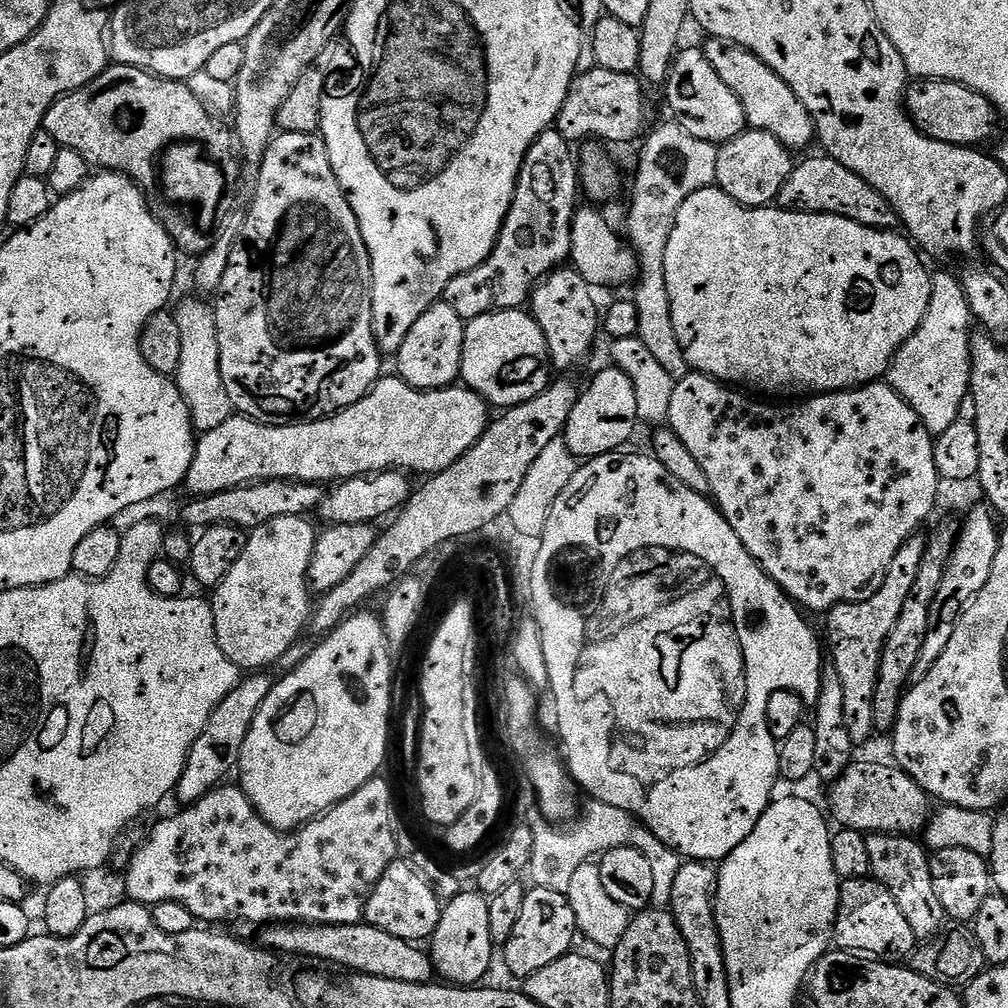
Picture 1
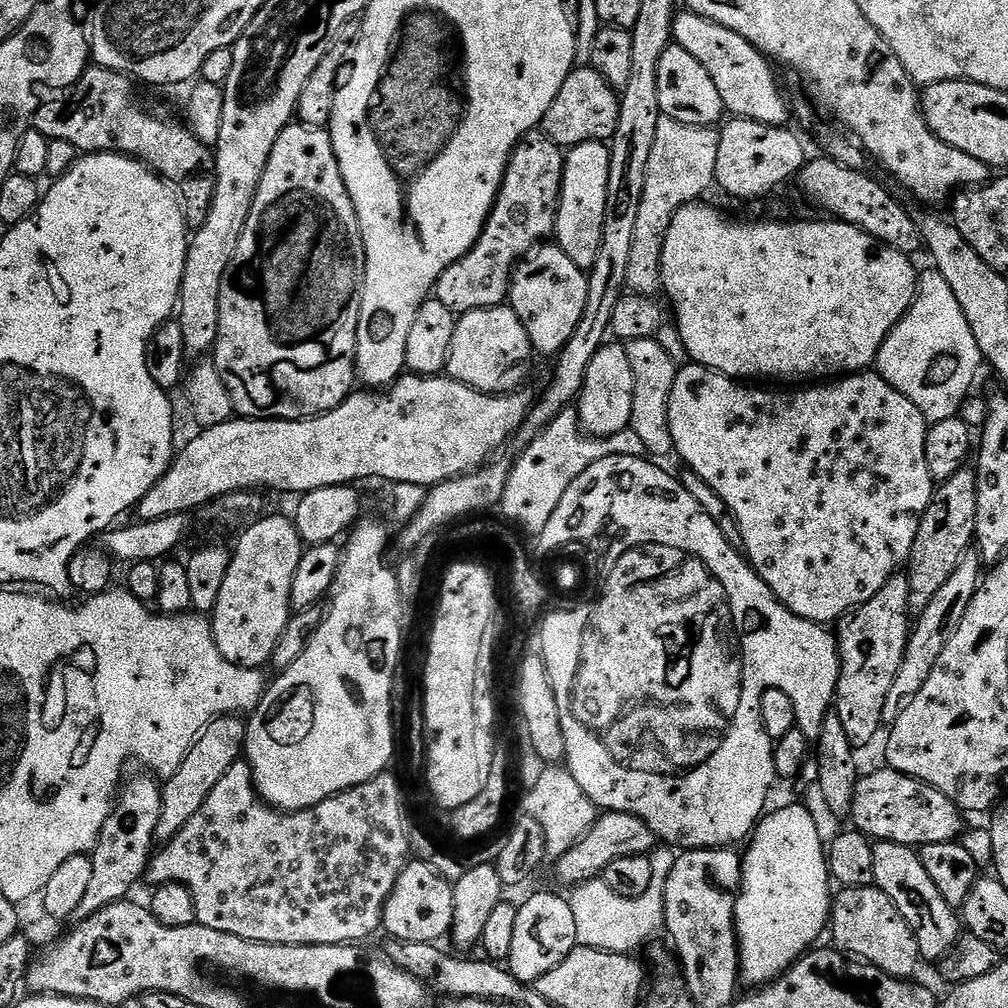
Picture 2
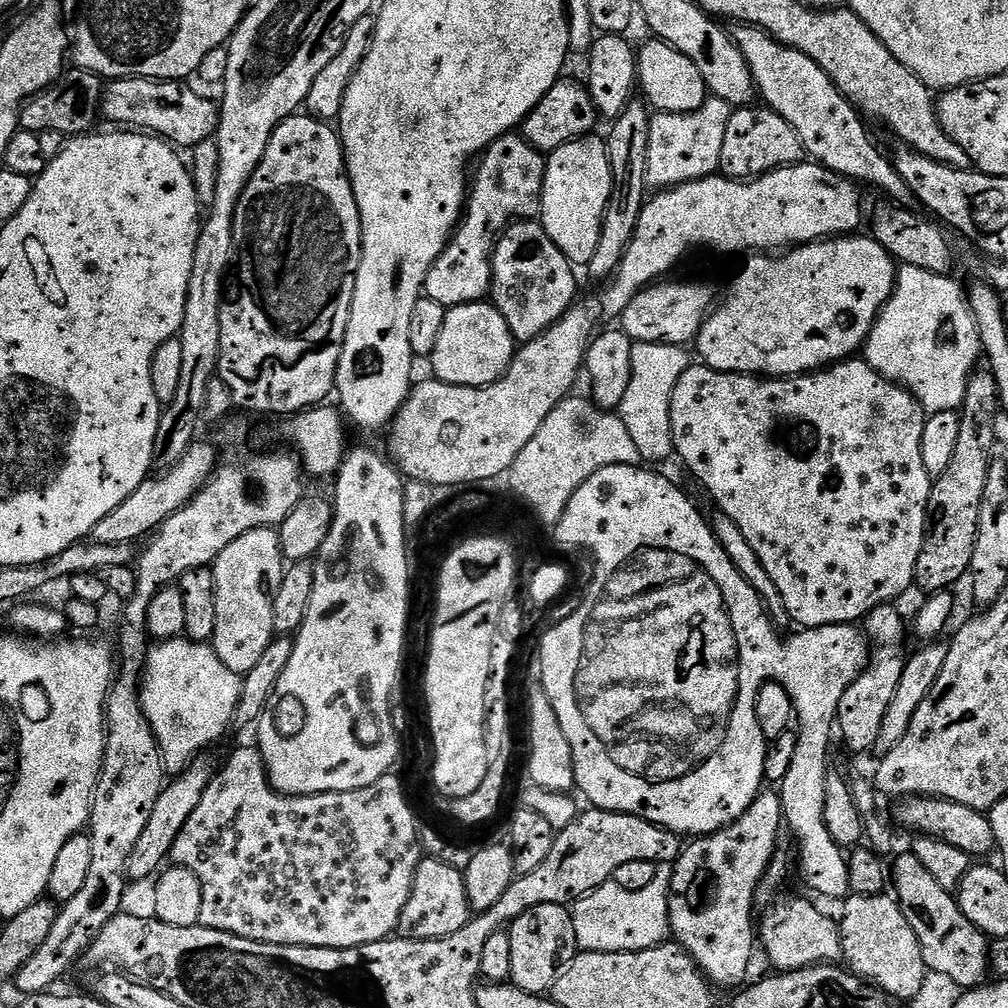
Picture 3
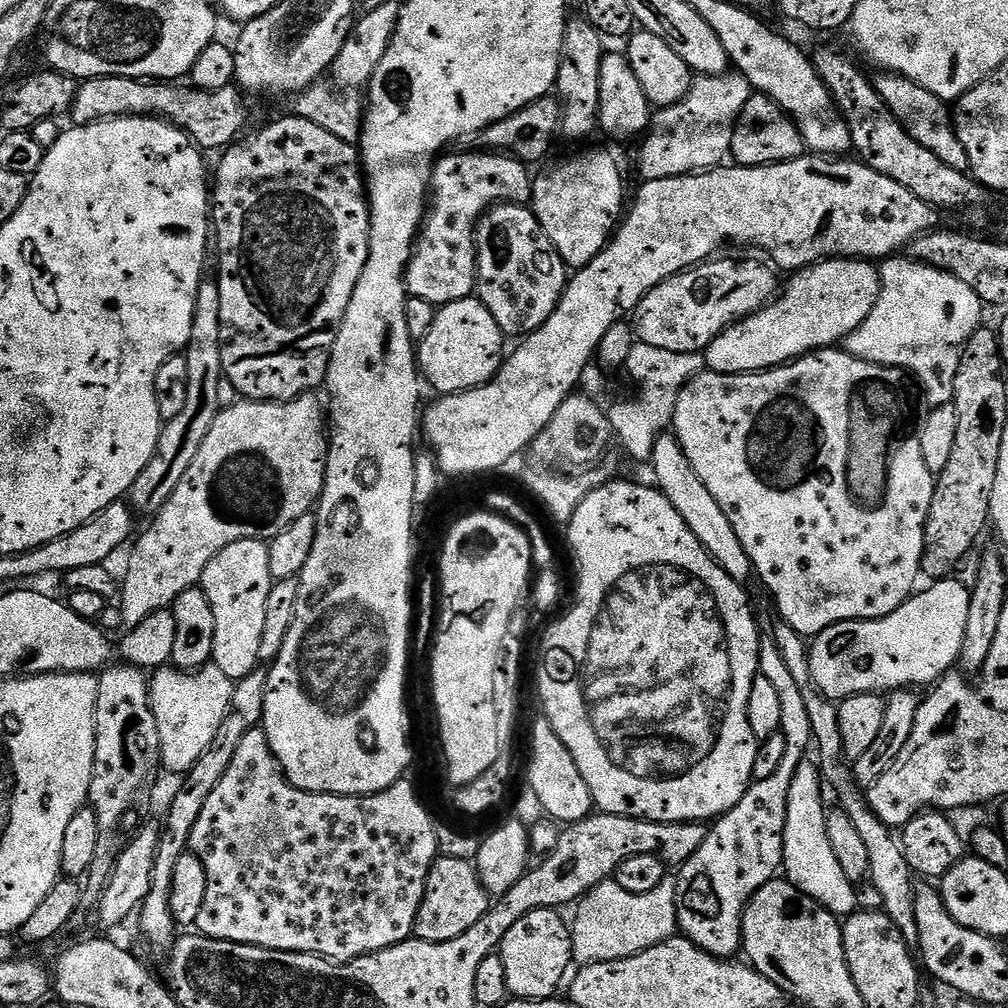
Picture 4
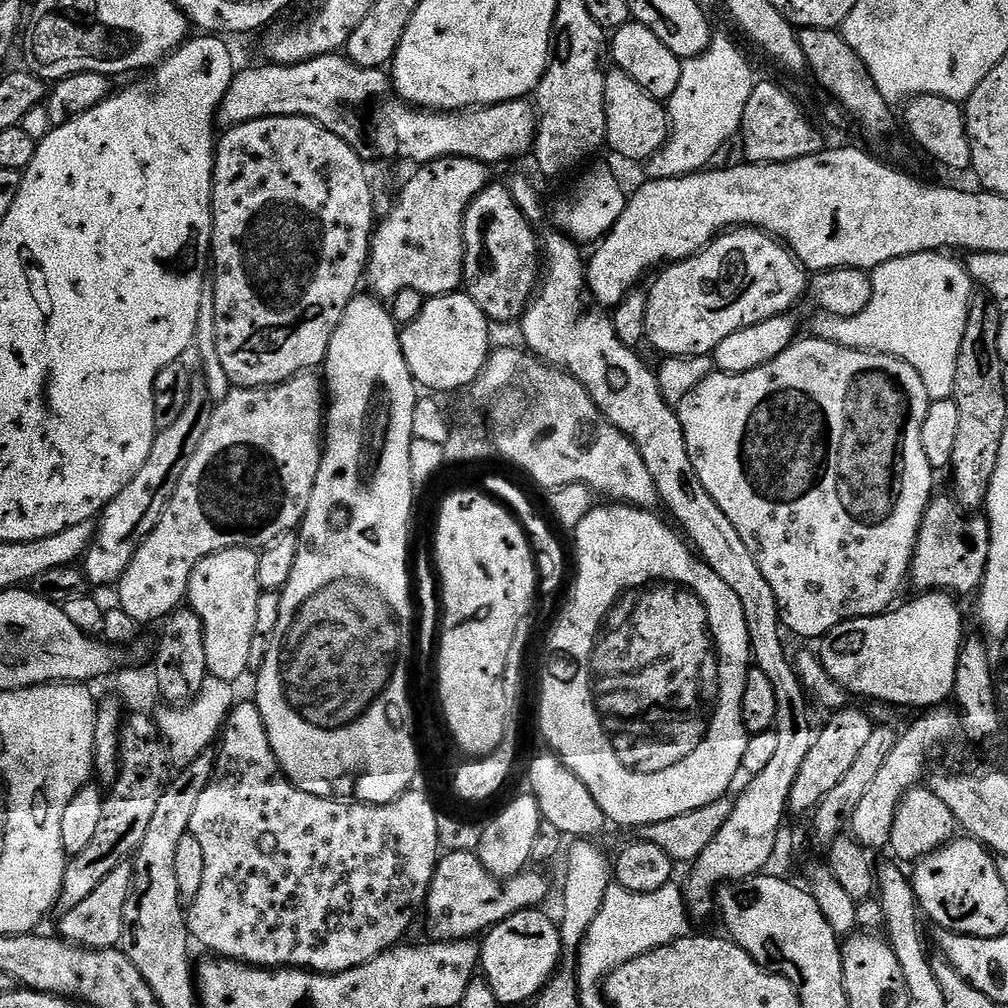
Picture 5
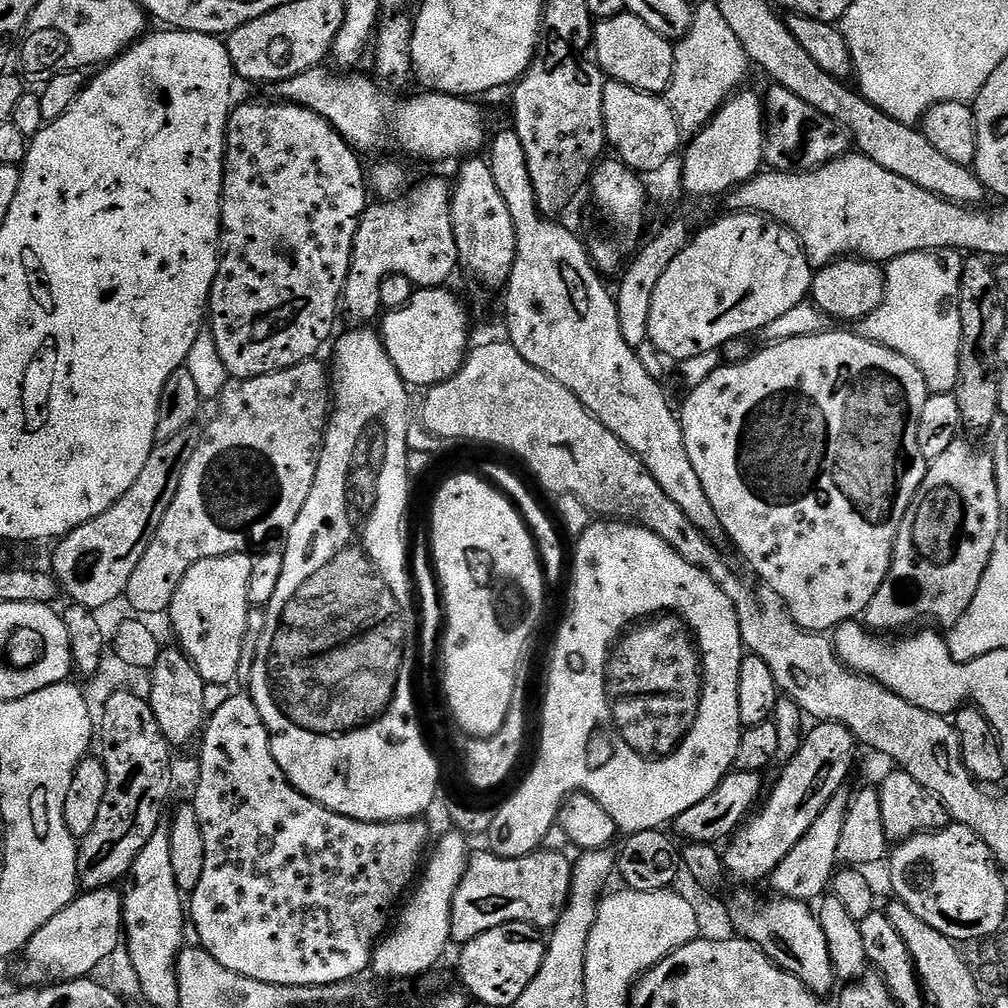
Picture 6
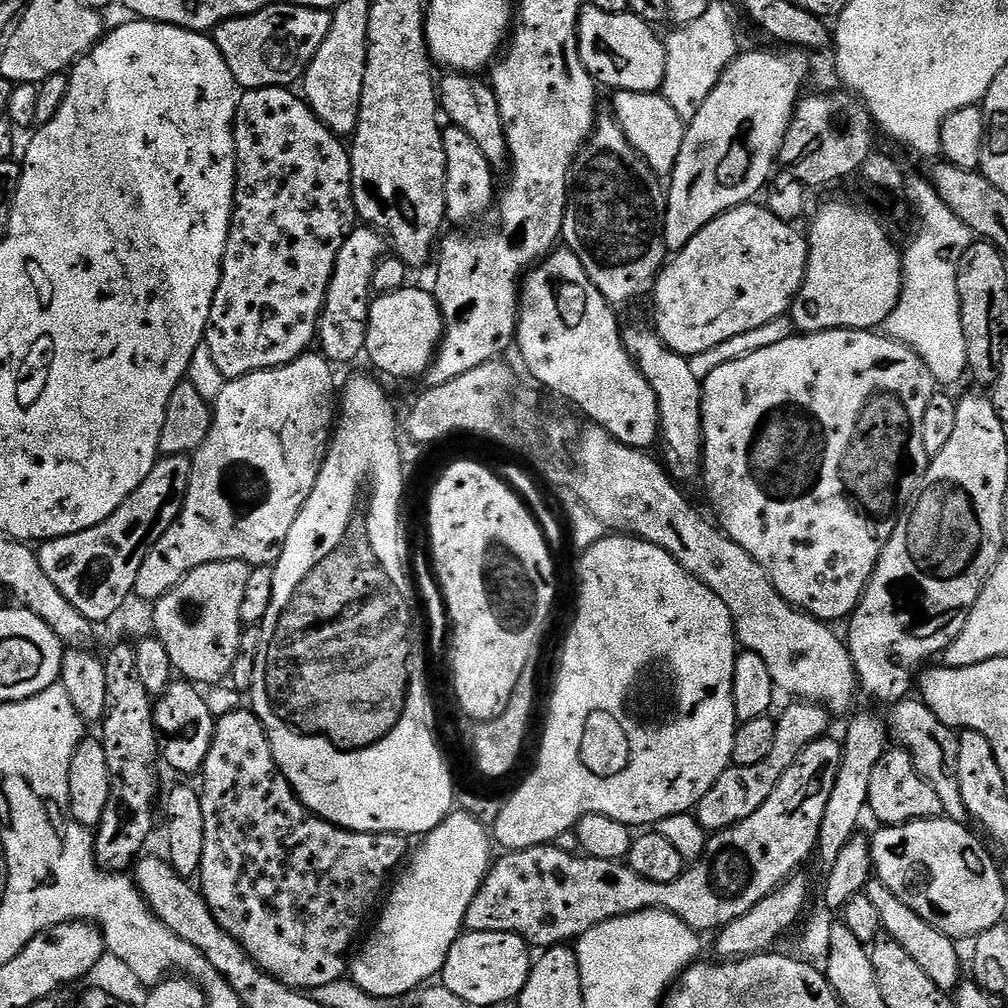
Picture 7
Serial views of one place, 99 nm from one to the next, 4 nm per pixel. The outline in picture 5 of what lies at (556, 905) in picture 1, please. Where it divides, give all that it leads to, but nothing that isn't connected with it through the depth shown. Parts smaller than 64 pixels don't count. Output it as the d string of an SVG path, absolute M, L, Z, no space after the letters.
M527 908L488 929L480 944L479 967L502 1006L524 1004L527 1000L528 1003L535 1001L556 975L562 964L560 952L564 951L557 921L553 917L551 920L540 908Z

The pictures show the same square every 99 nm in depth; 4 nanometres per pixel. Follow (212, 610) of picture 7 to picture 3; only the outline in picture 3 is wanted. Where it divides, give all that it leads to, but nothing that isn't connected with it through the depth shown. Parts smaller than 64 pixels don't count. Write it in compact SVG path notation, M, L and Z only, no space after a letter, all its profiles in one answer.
M259 528L242 534L242 538L234 538L222 554L218 554L216 563L211 565L216 587L216 621L214 634L210 641L216 649L218 658L230 670L234 670L242 678L254 665L262 659L266 646L274 639L274 598L278 594L278 586L282 586L286 561L280 549L280 533L276 528Z

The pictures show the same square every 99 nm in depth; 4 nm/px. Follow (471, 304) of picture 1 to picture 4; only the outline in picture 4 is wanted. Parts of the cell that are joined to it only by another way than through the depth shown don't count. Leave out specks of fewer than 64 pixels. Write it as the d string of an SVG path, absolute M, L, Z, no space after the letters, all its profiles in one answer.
M449 151L441 155L432 165L427 215L421 223L420 231L414 241L408 270L404 273L404 283L409 297L417 296L437 306L469 299L476 290L476 224L480 217L497 204L527 205L531 201L533 177L530 175L529 165L503 152L483 151Z

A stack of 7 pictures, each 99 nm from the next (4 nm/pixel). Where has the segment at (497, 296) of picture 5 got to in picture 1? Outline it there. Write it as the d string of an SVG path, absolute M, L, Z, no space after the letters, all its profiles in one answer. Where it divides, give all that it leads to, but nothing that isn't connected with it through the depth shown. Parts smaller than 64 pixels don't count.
M561 266L555 272L548 273L532 289L530 315L536 319L546 338L548 359L557 373L568 374L571 368L578 367L587 358L596 340L596 332L598 336L601 331L602 312L599 307L596 309L596 300L592 295L592 285L571 266Z

